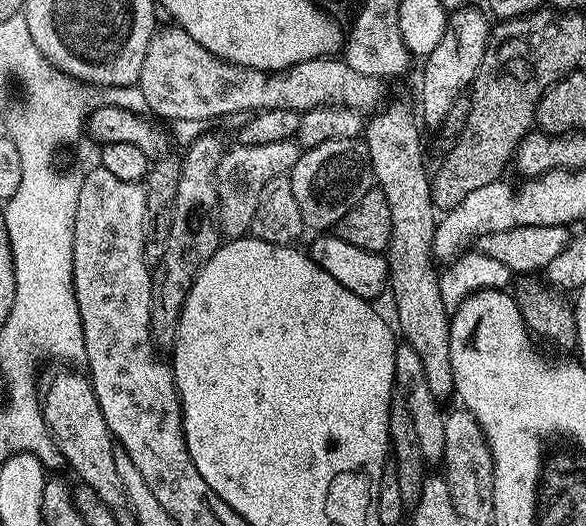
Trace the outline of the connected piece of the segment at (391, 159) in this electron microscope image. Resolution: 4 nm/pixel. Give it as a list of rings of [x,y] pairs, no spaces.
[[[393,103],[390,107],[384,107],[372,116],[374,119],[370,123],[368,120],[364,124],[363,141],[369,150],[376,186],[387,197],[387,205],[391,209],[387,287],[390,292],[393,290],[393,307],[397,310],[396,326],[400,338],[415,349],[423,361],[427,385],[435,389],[449,389],[453,385],[449,340],[451,315],[443,301],[438,270],[433,269],[433,238],[439,222],[439,211],[433,206],[431,171],[425,168],[425,151],[421,148],[423,127],[414,108],[412,111],[407,104]]]

